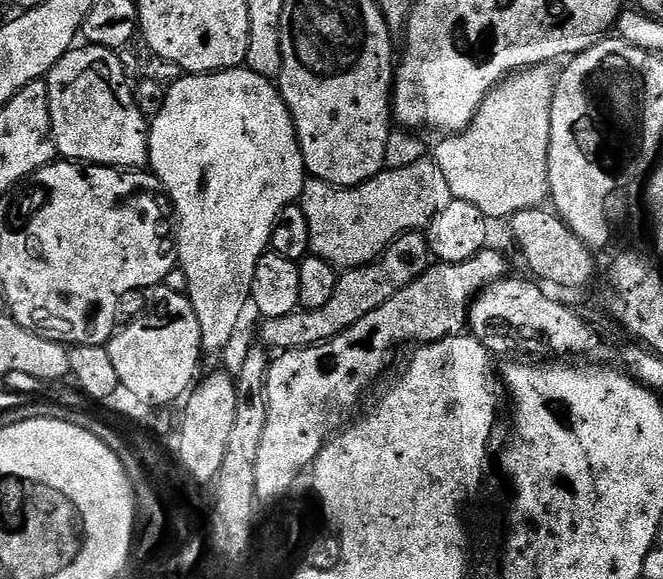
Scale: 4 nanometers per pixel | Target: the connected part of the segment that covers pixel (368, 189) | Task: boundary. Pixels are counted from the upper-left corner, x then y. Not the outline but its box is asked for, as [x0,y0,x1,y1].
[302,158,451,270]

